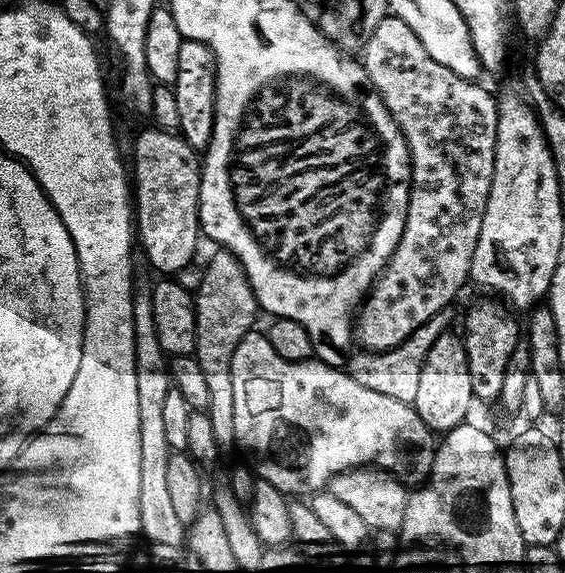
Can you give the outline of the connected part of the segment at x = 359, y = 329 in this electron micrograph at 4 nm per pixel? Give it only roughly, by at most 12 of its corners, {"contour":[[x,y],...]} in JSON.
{"contour":[[403,20],[364,39],[409,149],[403,236],[355,314],[390,350],[469,282],[497,98]]}

